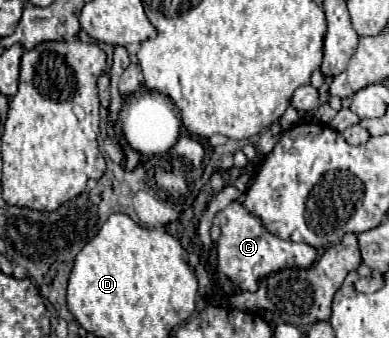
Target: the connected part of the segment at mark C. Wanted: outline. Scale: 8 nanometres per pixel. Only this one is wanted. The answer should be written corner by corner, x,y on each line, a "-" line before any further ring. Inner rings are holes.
231,202
227,208
219,210
213,216
213,224
221,228
221,238
217,244
217,254
219,254
219,270
241,290
253,292
259,286
259,280
269,276
271,272
285,270
285,268
305,268
311,266
317,258
317,250
309,244
295,244
283,238
277,238
271,234
263,222
245,210
241,202

